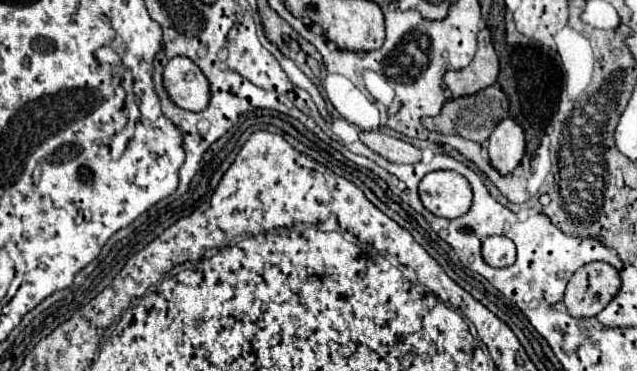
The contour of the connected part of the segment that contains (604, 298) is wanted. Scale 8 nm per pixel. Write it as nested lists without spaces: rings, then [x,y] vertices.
[[[604,262],[582,266],[568,282],[564,306],[574,318],[590,318],[600,314],[620,288],[618,272]]]

